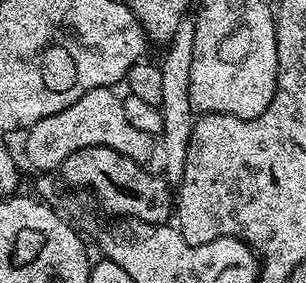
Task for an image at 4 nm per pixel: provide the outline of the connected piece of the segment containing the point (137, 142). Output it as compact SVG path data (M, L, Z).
M112 87L94 89L74 101L74 105L27 128L28 140L24 143L24 151L40 173L55 172L66 161L66 157L87 147L109 147L130 157L135 163L144 165L149 162L147 159L152 155L153 136L147 135L142 129L134 129L124 112L121 96L116 96L114 92Z

